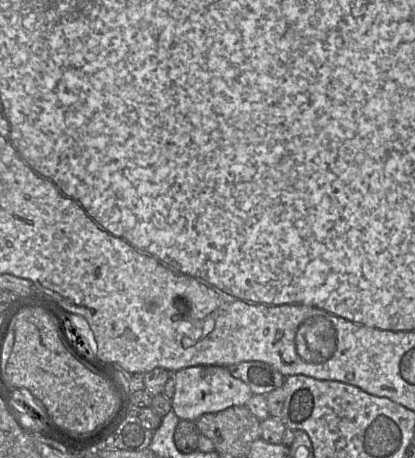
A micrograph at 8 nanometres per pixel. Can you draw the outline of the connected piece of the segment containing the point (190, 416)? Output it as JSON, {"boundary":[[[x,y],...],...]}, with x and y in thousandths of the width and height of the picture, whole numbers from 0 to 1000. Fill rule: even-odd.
{"boundary":[[[482,797],[434,806],[412,814],[419,825],[419,860],[412,895],[434,917],[472,919],[499,902],[520,902],[561,886],[588,886],[607,867],[602,845],[564,825],[547,801]]]}

